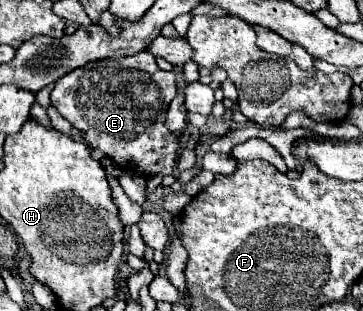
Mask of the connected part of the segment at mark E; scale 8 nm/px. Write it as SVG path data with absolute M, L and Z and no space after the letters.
M139 52L135 56L125 56L125 58L97 60L95 64L87 64L75 72L69 72L67 76L55 82L55 88L51 92L51 104L65 120L71 122L71 126L79 128L85 134L85 138L93 148L113 158L119 168L133 168L143 176L155 176L155 174L167 176L175 174L175 158L179 148L175 142L177 134L171 134L165 128L165 114L175 94L177 94L175 72L161 70L155 64L151 52Z

